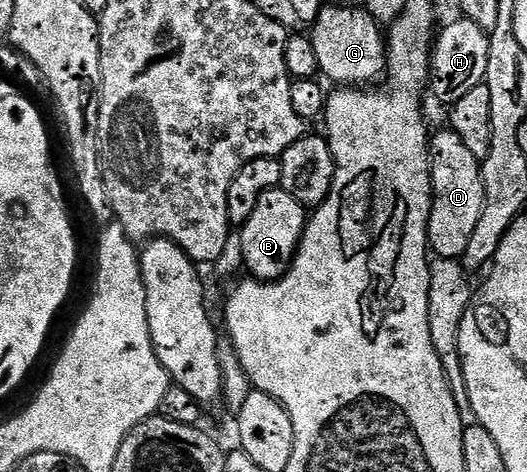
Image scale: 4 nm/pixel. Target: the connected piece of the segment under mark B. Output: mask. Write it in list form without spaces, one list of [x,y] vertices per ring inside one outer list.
[[[281,186],[270,189],[260,198],[260,202],[256,202],[256,210],[252,210],[252,214],[248,218],[248,222],[241,225],[243,234],[243,262],[245,271],[250,271],[249,275],[253,279],[269,282],[278,280],[285,272],[290,269],[290,265],[294,263],[294,254],[298,251],[298,243],[302,240],[302,231],[306,229],[308,219],[307,209],[296,198],[292,198],[292,194],[288,194]]]

